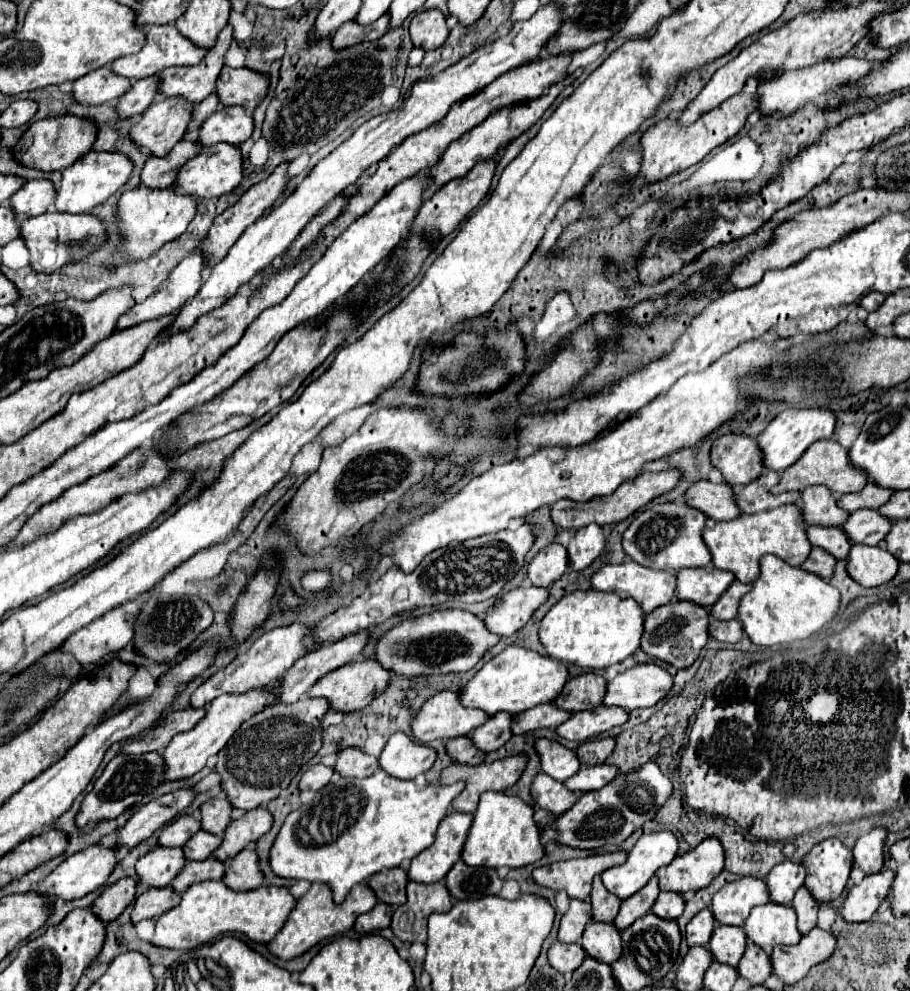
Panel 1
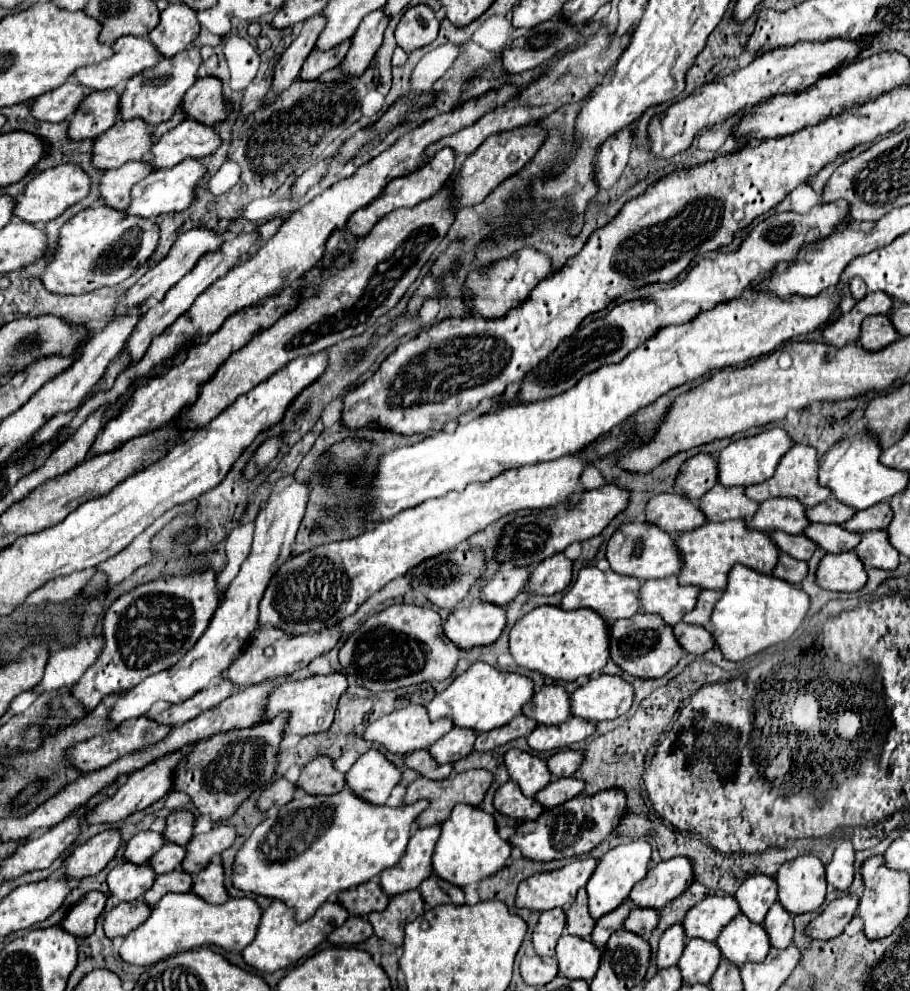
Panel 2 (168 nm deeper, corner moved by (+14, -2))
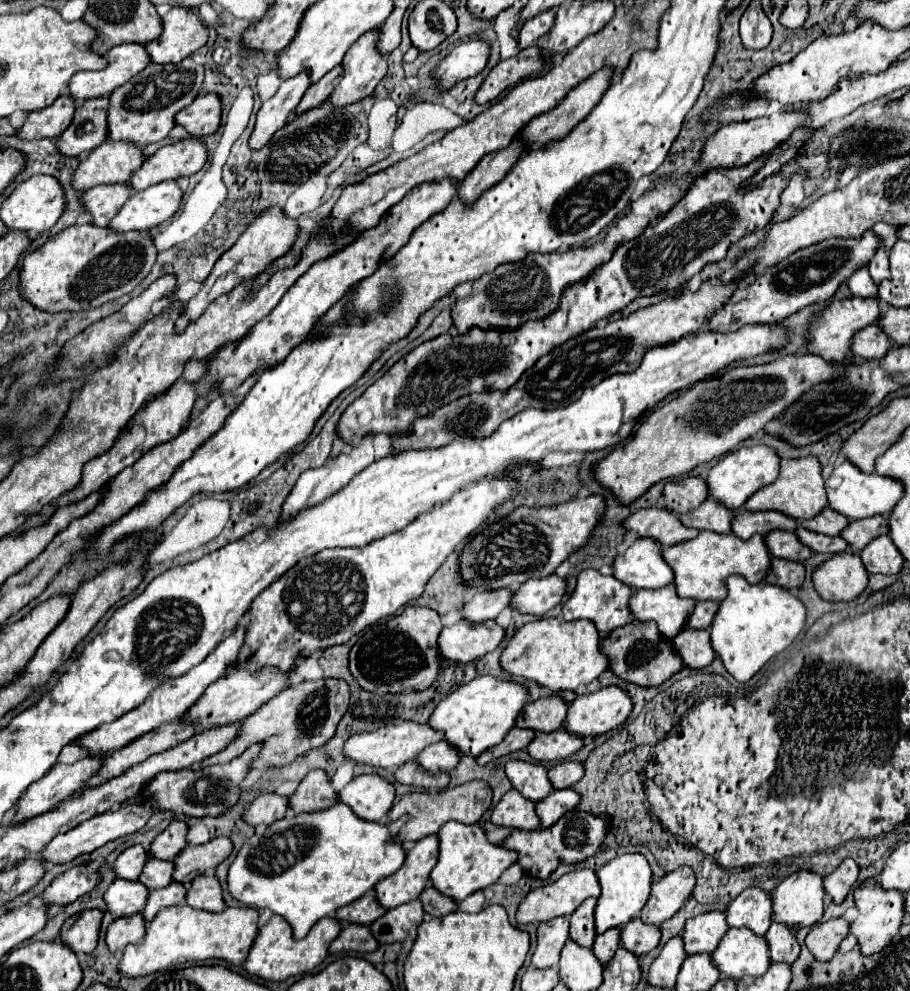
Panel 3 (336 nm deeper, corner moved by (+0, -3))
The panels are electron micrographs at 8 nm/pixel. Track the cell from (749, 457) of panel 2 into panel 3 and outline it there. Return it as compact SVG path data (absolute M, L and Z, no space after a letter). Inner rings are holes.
M754 445L754 447L740 447L738 451L732 451L724 459L720 459L710 469L710 473L706 477L706 483L708 483L712 499L722 501L730 509L738 509L758 489L776 481L778 475L780 475L780 455L768 445Z

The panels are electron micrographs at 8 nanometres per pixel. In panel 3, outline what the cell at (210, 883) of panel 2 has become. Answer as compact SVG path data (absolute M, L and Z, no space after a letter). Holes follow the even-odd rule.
M200 875L200 877L196 877L194 883L190 883L186 903L196 909L218 913L218 911L226 909L222 893L224 891L222 891L222 885L216 875Z

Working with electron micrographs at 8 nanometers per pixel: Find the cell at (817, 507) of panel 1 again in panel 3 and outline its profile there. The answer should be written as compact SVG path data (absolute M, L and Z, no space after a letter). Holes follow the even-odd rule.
M740 509L740 513L736 513L736 521L732 521L732 531L734 535L742 537L742 539L750 539L752 535L760 533L766 535L774 529L782 529L782 531L796 531L796 519L778 513L778 511L748 511L748 509Z

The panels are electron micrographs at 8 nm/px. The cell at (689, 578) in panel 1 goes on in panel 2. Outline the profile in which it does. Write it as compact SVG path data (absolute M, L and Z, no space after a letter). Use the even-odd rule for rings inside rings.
M676 576L648 580L640 588L640 612L658 614L668 626L674 626L682 620L690 608L694 608L698 600L700 588L694 586L680 586Z

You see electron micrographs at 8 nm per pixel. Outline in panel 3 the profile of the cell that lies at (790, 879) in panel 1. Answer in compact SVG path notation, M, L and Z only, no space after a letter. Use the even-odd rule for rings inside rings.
M760 887L744 889L726 909L730 927L748 927L764 935L772 923L772 897Z

